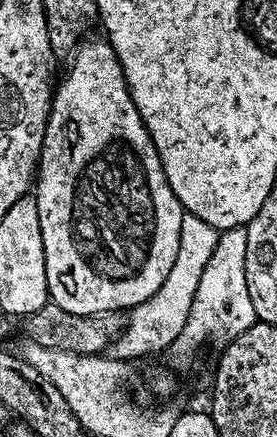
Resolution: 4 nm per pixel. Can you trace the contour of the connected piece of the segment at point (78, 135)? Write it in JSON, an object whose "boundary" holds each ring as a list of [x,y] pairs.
{"boundary":[[[105,40],[85,42],[83,41],[74,50],[68,62],[70,67],[66,70],[66,79],[63,82],[61,79],[57,83],[54,97],[50,99],[50,115],[46,121],[42,155],[38,157],[34,199],[40,212],[40,236],[44,240],[46,292],[49,301],[73,314],[91,314],[92,312],[108,312],[109,310],[126,312],[144,300],[148,300],[148,296],[152,296],[152,292],[156,292],[156,288],[160,288],[160,284],[164,284],[164,276],[168,276],[168,271],[176,260],[176,252],[180,248],[180,224],[184,211],[180,200],[172,192],[172,188],[164,176],[162,161],[152,144],[148,128],[132,100],[116,52]]]}

